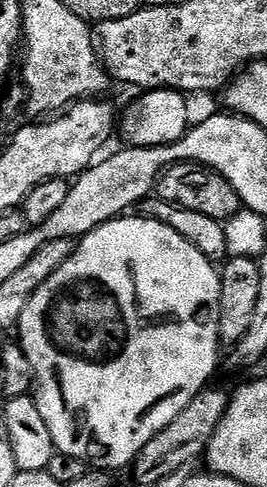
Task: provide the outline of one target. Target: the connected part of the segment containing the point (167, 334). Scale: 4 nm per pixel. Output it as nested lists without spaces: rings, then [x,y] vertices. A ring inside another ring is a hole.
[[[124,215],[116,217],[113,223],[108,223],[95,229],[92,233],[78,238],[77,244],[71,250],[71,257],[37,287],[33,299],[21,311],[21,319],[17,326],[17,340],[22,345],[25,355],[31,364],[31,370],[35,376],[33,396],[37,403],[37,411],[45,418],[49,427],[49,435],[53,435],[53,443],[58,452],[65,455],[77,455],[77,459],[87,462],[88,466],[99,471],[112,471],[111,469],[123,469],[134,466],[135,456],[189,403],[200,391],[208,388],[211,376],[215,373],[215,364],[220,364],[221,342],[219,339],[219,304],[221,303],[221,283],[219,273],[213,271],[213,262],[208,257],[203,257],[201,251],[193,247],[181,235],[171,232],[167,225],[160,225],[151,217],[142,215]]]

